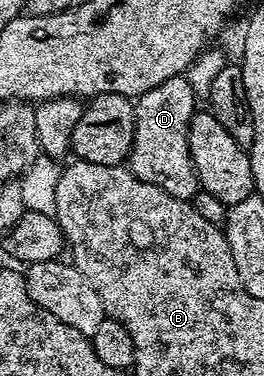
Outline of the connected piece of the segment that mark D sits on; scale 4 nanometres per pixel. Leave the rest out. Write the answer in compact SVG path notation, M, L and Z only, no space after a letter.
M182 74L175 78L167 78L167 82L159 82L151 90L147 90L135 100L135 134L133 145L127 157L127 167L133 171L135 178L143 182L151 182L151 186L159 186L171 198L192 201L193 195L199 191L197 171L191 162L189 149L189 127L193 113L198 111L197 96L193 93L193 84L188 75Z

